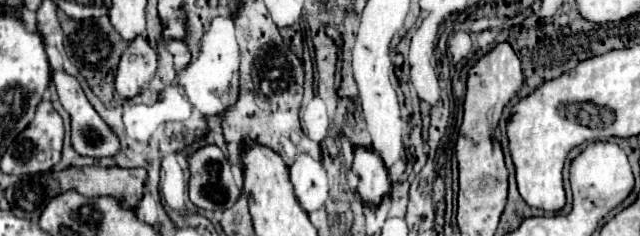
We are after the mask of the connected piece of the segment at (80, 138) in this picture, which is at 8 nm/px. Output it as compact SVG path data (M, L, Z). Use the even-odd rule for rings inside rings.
M57 68L57 70L53 70L53 84L57 88L57 94L59 94L63 108L71 114L71 144L73 144L73 148L83 156L97 156L97 158L109 158L115 152L119 152L117 136L109 130L109 126L101 120L101 116L89 104L77 78L67 74L63 68Z

